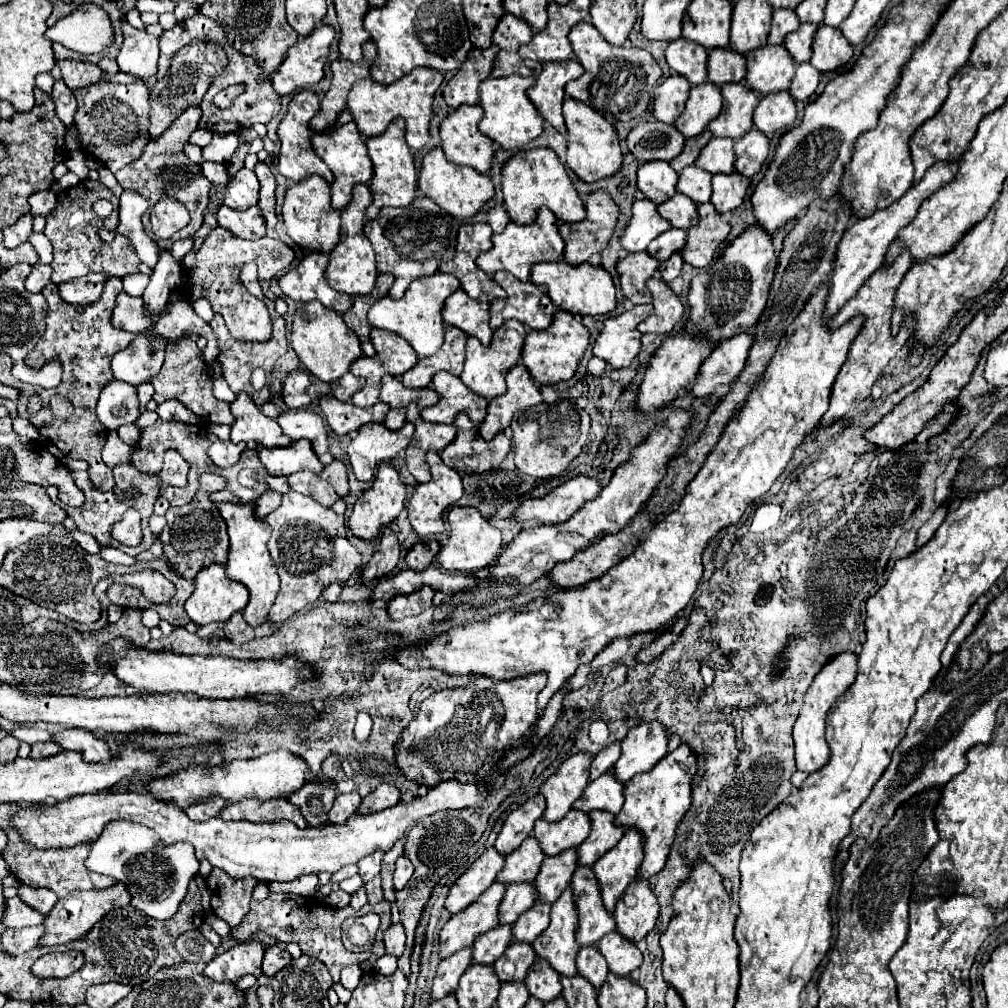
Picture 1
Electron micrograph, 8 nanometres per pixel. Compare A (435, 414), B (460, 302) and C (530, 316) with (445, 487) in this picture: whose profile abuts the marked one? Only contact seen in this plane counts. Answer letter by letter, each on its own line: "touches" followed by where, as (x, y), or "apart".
A: apart
B: apart
C: apart

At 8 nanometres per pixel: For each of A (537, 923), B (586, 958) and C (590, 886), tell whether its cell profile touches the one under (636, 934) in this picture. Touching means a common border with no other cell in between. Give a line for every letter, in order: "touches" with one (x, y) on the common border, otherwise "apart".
A: apart
B: apart
C: touches (614, 920)

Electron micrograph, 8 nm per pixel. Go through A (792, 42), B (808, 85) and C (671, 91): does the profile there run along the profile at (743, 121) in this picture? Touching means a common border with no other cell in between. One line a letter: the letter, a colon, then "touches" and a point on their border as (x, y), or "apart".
A: apart
B: apart
C: apart

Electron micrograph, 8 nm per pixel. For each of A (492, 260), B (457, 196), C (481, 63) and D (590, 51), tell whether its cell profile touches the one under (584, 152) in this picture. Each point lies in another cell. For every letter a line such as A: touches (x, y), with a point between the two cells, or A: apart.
A: apart
B: apart
C: apart
D: touches (592, 108)

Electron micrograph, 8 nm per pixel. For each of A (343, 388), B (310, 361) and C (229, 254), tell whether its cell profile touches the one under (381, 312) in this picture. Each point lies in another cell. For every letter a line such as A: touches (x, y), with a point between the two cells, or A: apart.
A: apart
B: apart
C: apart

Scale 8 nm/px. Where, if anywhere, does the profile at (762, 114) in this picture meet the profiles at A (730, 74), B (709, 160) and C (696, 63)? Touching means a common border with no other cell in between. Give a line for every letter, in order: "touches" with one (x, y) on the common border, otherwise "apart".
A: apart
B: apart
C: apart

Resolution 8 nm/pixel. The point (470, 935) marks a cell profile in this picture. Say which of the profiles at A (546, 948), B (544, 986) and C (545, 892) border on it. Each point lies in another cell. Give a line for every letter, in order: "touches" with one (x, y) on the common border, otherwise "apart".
A: apart
B: apart
C: apart

